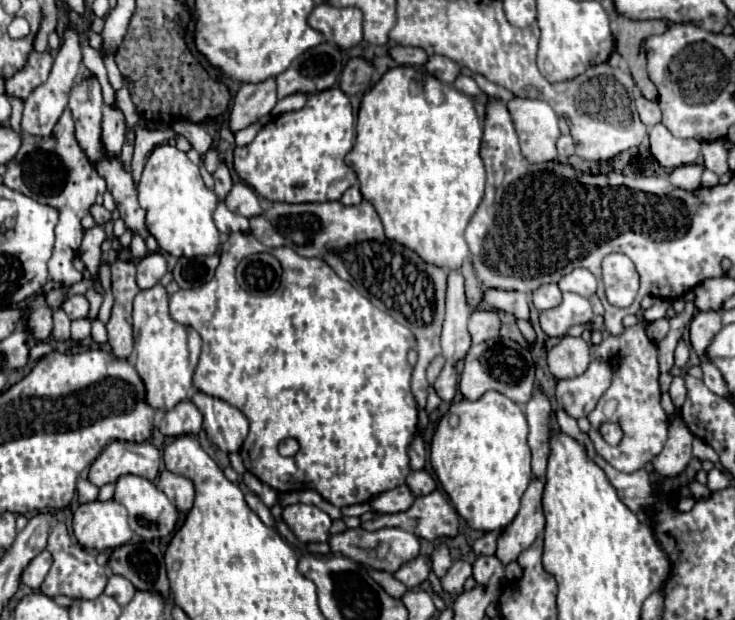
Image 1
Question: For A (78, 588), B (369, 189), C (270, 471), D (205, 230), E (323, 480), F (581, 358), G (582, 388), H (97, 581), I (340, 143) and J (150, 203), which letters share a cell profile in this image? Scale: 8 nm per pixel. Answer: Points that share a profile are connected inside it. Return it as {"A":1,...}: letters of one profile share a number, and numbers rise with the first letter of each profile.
{"A":1,"B":2,"C":3,"D":4,"E":3,"F":5,"G":6,"H":1,"I":7,"J":4}

